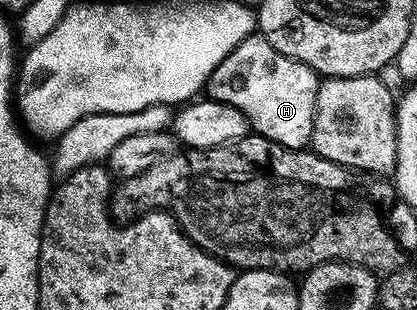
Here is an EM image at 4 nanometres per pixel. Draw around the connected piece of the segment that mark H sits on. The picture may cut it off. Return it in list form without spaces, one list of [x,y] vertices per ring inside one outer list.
[[[252,33],[243,43],[236,45],[236,49],[232,49],[228,57],[224,57],[224,61],[220,61],[220,65],[210,74],[208,95],[218,103],[227,103],[240,109],[253,134],[276,141],[281,147],[301,151],[310,147],[319,82],[318,72],[313,71],[308,65],[281,55],[261,33]]]

